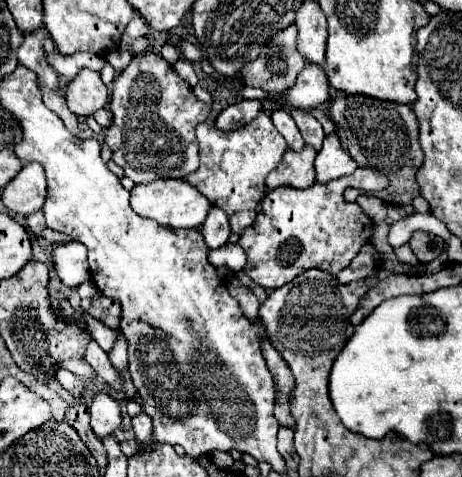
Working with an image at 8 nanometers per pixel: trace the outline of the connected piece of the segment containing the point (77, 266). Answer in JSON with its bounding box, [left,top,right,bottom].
[54,242,90,286]

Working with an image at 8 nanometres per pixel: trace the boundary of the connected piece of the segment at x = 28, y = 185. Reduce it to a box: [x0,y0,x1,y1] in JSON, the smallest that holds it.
[2,162,46,214]

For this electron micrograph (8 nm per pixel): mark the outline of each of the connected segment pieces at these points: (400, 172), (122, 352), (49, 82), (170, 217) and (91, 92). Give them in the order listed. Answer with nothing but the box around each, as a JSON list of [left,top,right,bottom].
[[326,92,424,206],[110,334,128,378],[18,26,58,88],[130,180,210,228],[66,70,108,116]]

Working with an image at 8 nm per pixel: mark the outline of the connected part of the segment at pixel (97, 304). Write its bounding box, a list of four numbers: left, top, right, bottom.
[88,294,120,328]

